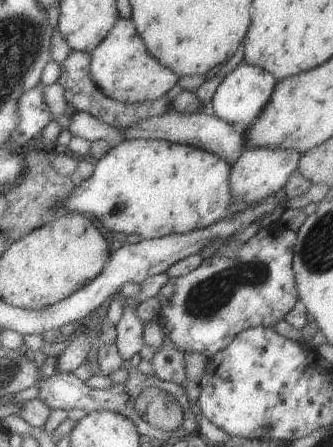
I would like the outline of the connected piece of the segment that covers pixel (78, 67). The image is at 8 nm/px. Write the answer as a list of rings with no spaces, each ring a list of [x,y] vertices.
[[[71,50],[69,56],[65,61],[59,64],[60,73],[56,83],[61,85],[64,89],[64,99],[66,105],[71,105],[76,111],[83,111],[89,113],[97,121],[114,127],[117,129],[126,129],[129,125],[141,121],[147,117],[159,116],[171,108],[171,100],[168,100],[166,95],[158,97],[151,101],[142,101],[135,103],[125,103],[109,99],[94,83],[90,76],[90,53],[81,53]]]

